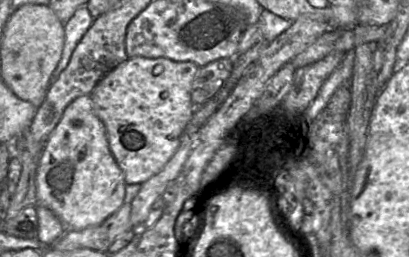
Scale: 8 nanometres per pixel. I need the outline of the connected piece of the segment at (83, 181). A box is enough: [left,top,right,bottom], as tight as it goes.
[35,95,124,229]

